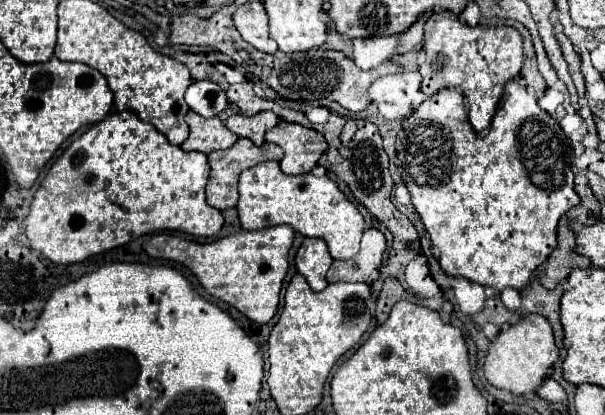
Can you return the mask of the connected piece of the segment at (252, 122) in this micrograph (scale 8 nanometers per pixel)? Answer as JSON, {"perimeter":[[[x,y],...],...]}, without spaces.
{"perimeter":[[[259,112],[255,116],[243,116],[243,114],[235,114],[235,116],[229,116],[227,118],[227,128],[237,134],[237,136],[243,136],[243,138],[249,138],[253,140],[253,144],[261,146],[265,140],[265,132],[269,128],[273,128],[275,124],[279,122],[279,118],[273,114],[273,112]]]}

